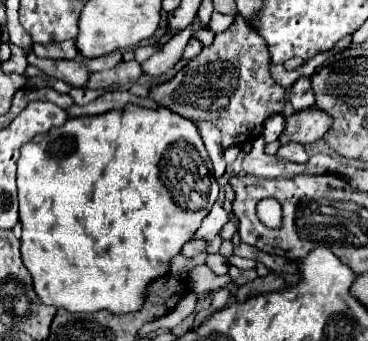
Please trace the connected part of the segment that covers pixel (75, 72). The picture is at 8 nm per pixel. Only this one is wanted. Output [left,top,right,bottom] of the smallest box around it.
[28,53,90,89]

